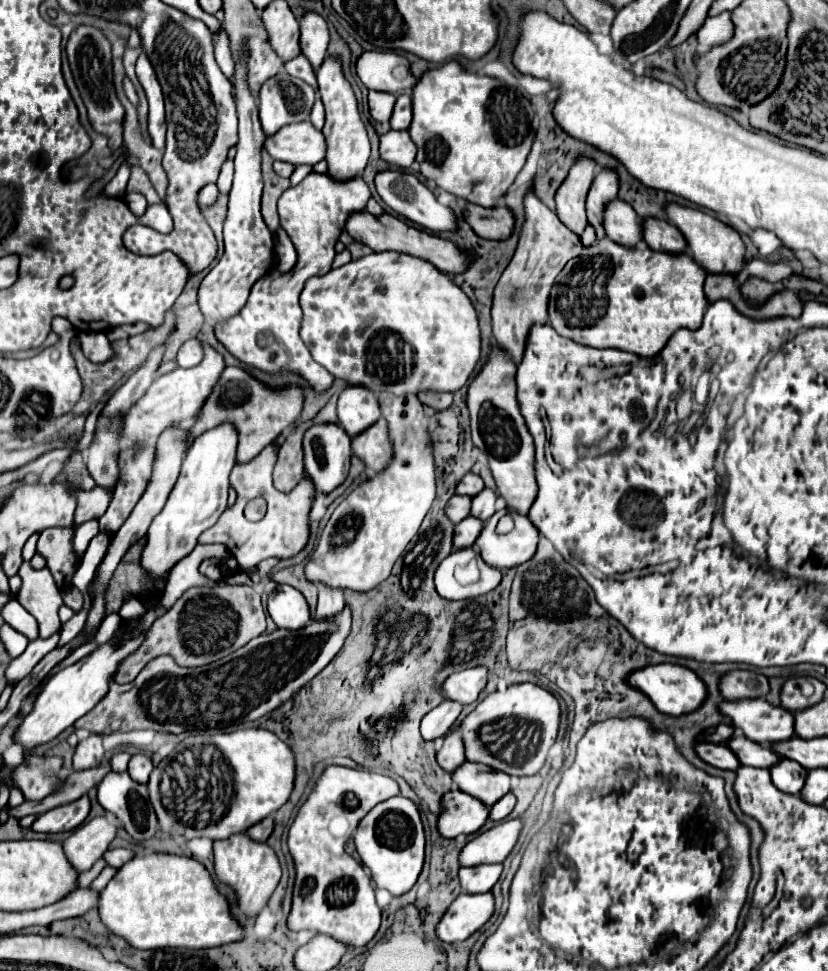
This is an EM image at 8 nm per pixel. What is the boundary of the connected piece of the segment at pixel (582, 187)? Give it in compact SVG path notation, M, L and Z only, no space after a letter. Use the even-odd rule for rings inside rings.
M578 156L566 176L566 180L560 184L554 200L556 200L556 214L558 218L576 234L582 234L586 226L586 212L584 212L584 200L588 194L588 188L592 184L592 178L598 170L598 164L590 156Z

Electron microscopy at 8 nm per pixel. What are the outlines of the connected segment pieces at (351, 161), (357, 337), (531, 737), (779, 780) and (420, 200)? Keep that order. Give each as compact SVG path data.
M326 54L322 66L316 72L318 76L318 86L320 86L320 98L324 102L326 108L326 124L322 128L322 134L326 138L326 162L328 162L328 172L334 178L354 178L358 176L370 156L370 142L368 142L368 134L366 128L360 120L360 112L358 112L358 102L354 96L354 90L350 86L350 82L344 76L342 70L342 60L340 56L332 56Z
M372 252L340 268L332 268L324 276L312 276L300 294L300 306L304 312L300 336L312 358L332 376L354 386L368 386L372 392L454 392L468 382L480 360L480 328L468 296L448 274L414 256Z
M514 684L508 686L504 692L496 690L488 694L460 722L458 726L460 734L452 732L444 738L444 746L436 752L436 760L440 768L450 774L464 760L468 760L496 768L510 776L530 776L542 768L544 758L556 740L558 724L560 724L560 704L548 690L536 684Z
M782 758L780 764L776 764L776 768L770 770L770 774L772 774L774 786L786 794L800 794L808 776L808 772L800 764L788 758Z
M386 170L380 172L376 176L376 190L380 194L380 198L400 216L408 218L410 222L418 224L424 230L430 232L450 232L456 228L456 214L452 208L442 206L436 196L414 176L414 174L406 174L400 170Z

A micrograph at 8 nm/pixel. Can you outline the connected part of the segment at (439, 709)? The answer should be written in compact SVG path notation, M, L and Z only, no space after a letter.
M444 698L434 710L430 710L420 724L420 732L426 740L434 740L440 736L446 736L450 726L456 722L456 718L462 712L462 704Z

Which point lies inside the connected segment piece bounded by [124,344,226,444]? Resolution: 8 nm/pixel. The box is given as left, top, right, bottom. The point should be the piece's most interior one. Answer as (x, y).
(177, 397)

